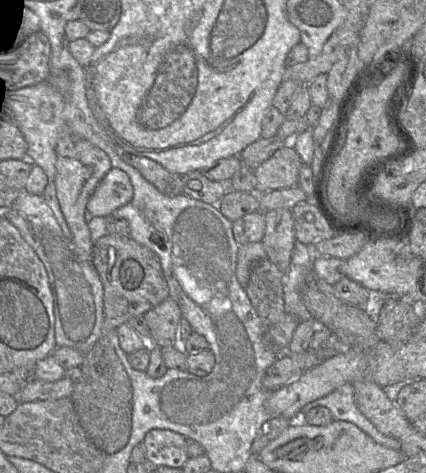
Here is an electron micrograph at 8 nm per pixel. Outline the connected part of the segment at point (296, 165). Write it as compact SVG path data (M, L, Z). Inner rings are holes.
M287 143L253 170L256 178L255 193L259 195L271 190L296 186L302 165L299 154L290 143Z

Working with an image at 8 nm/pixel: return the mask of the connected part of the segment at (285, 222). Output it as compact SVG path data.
M280 208L263 213L265 233L261 243L269 260L285 274L289 268L296 241L292 211Z

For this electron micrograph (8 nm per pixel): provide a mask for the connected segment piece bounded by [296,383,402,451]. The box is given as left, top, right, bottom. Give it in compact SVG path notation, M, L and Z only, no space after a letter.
M344 383L328 395L308 403L296 418L304 421L304 411L317 406L327 407L334 419L357 425L377 443L393 450L402 451L402 445L398 440L379 431L360 411L355 401L353 383Z

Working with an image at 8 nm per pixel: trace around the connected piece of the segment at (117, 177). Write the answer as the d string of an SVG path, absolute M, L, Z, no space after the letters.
M111 168L100 181L90 197L86 211L93 217L108 217L133 198L133 186L128 175Z

